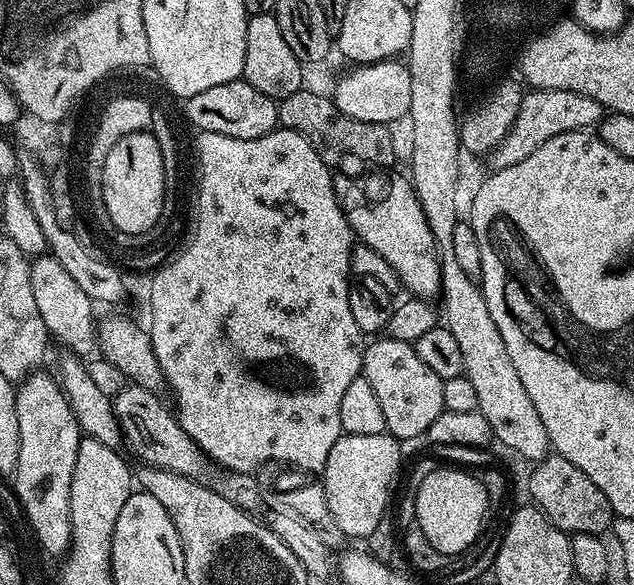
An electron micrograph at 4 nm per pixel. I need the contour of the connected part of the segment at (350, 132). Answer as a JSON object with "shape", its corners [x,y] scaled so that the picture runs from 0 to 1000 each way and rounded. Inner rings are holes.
{"shape":[[[478,149],[465,156],[465,162],[453,162],[453,169],[442,173],[437,203],[442,219],[478,231],[478,238],[484,238],[484,244],[491,244],[491,251],[497,251],[497,258],[516,279],[527,279],[525,275],[547,267],[549,262],[569,275],[601,275],[606,268],[614,272],[620,267],[612,214],[554,203],[554,197],[541,197],[541,190],[535,190],[524,164],[513,161],[511,166],[487,149]]]}

